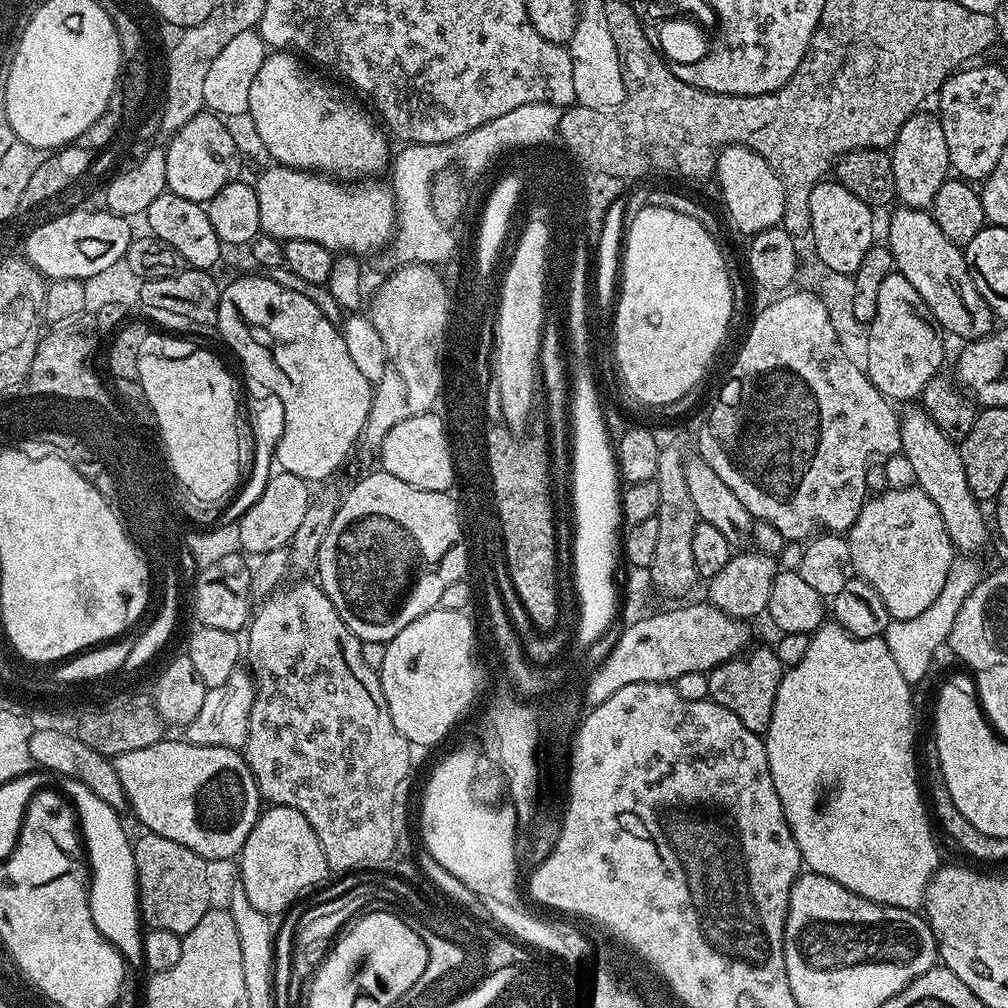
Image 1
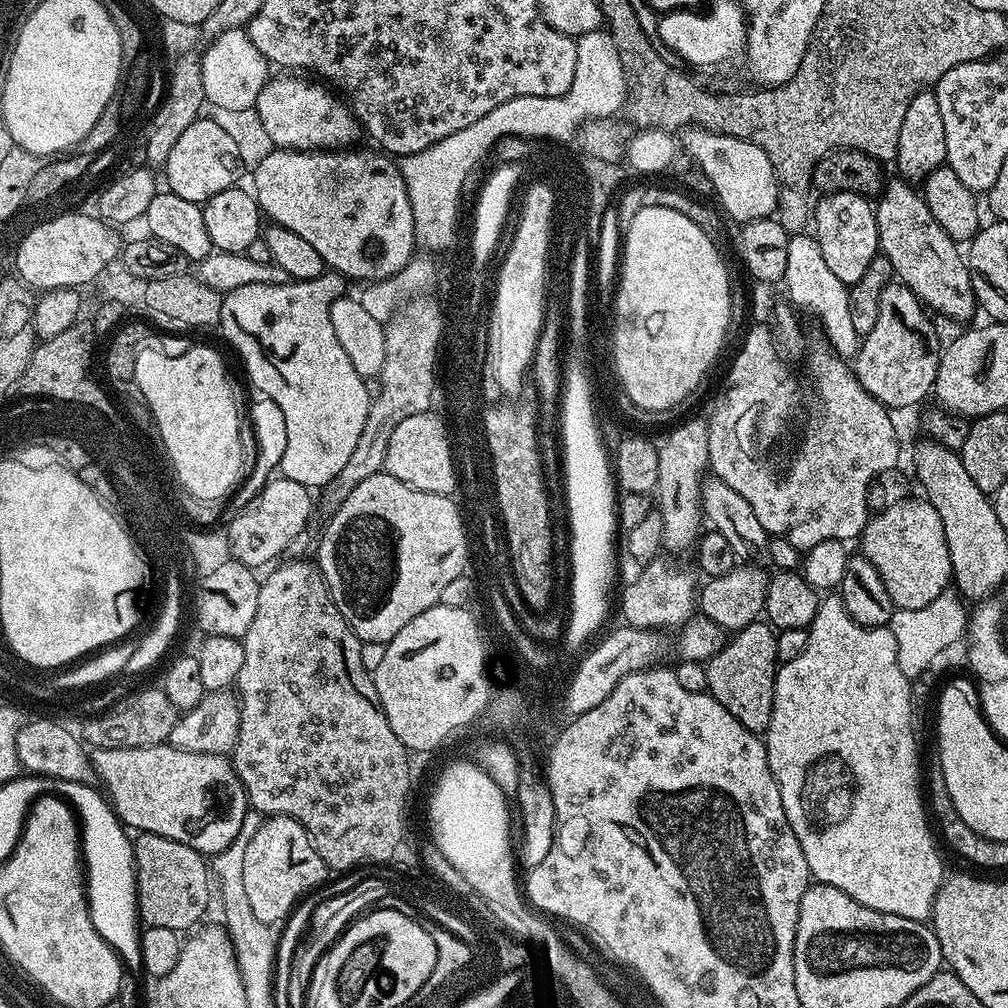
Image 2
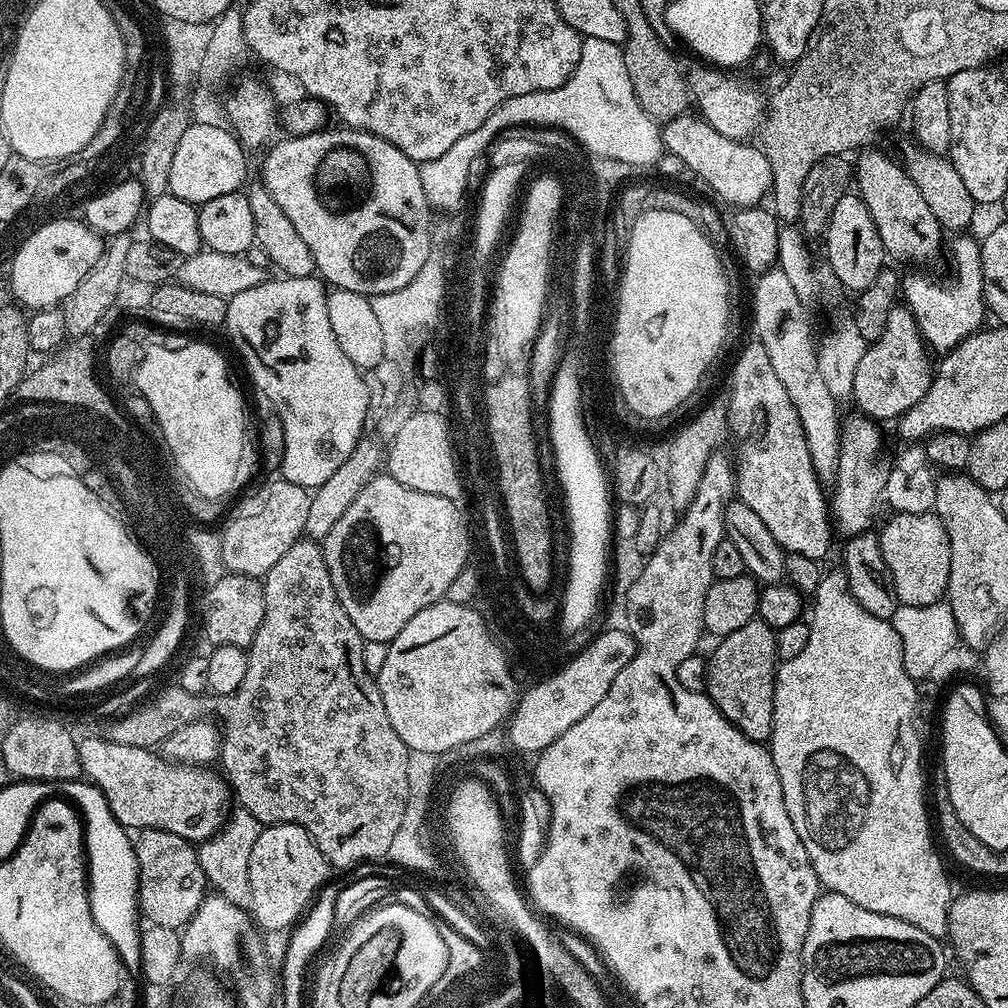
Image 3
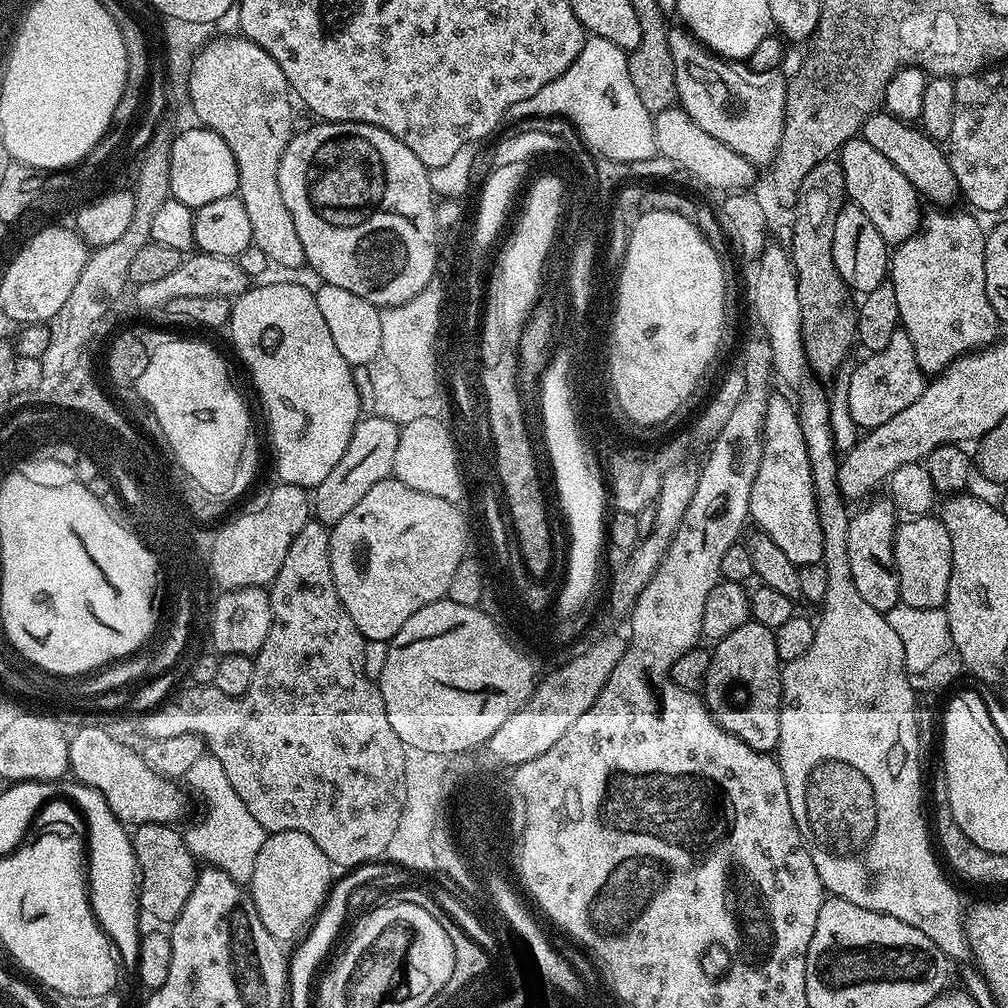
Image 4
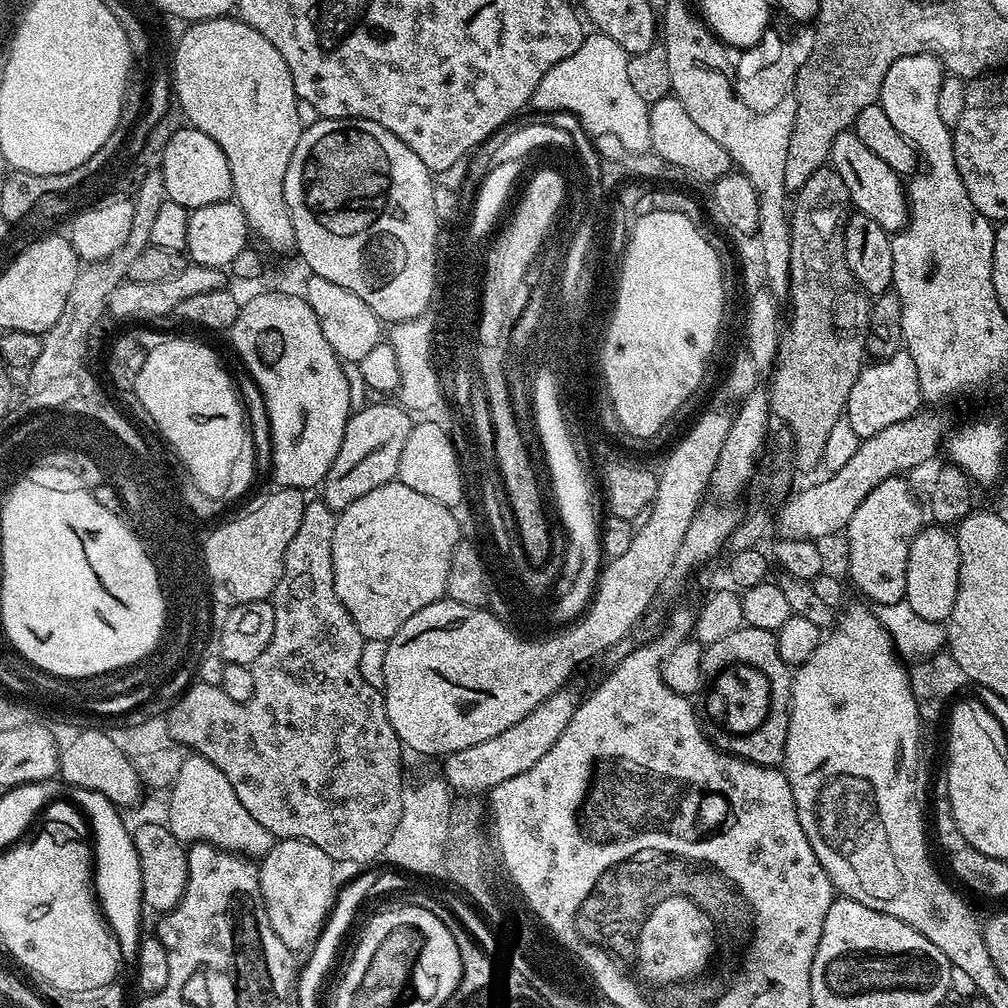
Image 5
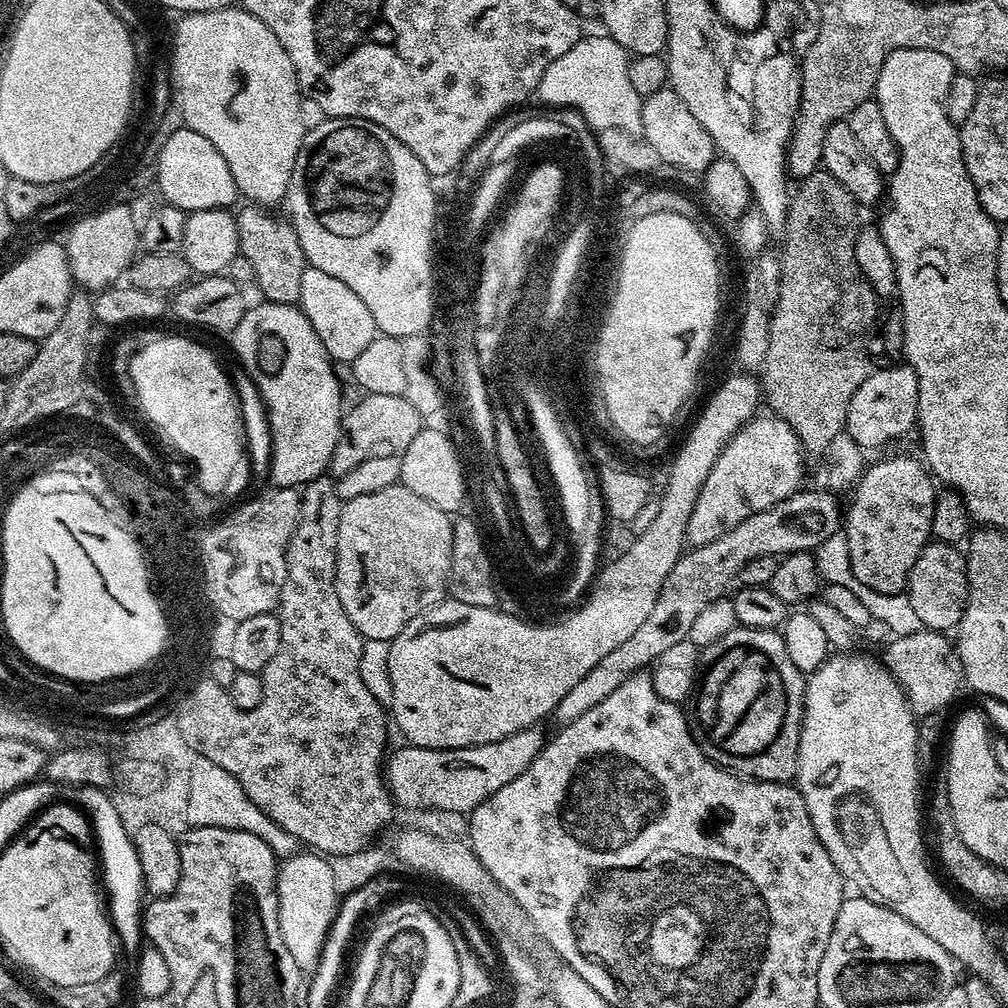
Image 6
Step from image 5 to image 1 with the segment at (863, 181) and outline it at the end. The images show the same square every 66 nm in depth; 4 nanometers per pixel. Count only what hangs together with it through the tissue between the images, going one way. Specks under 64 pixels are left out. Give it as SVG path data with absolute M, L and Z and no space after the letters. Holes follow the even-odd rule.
M903 206L892 210L886 243L892 252L895 271L918 290L922 302L932 311L933 320L945 333L953 332L964 342L987 336L993 331L994 317L986 298L982 298L978 286L974 286L961 245L950 242L950 238L942 234L931 211Z

